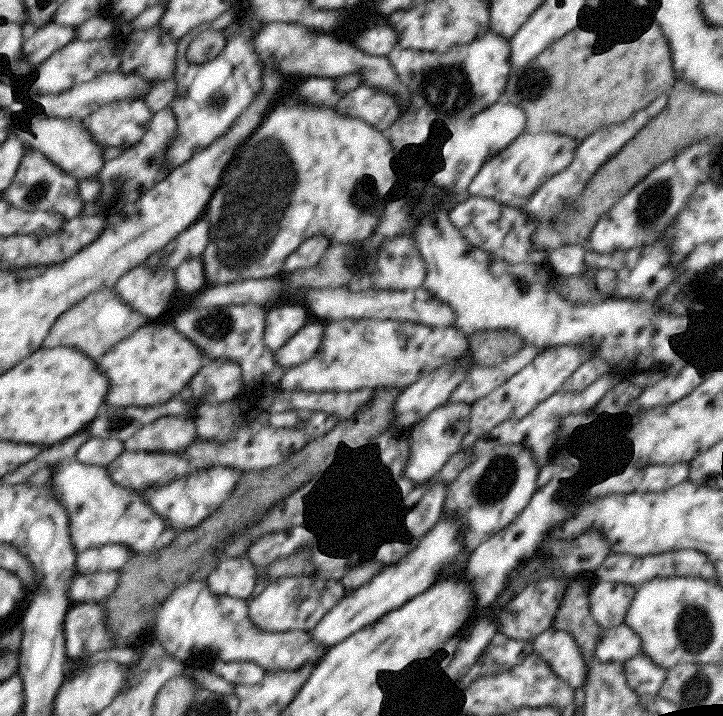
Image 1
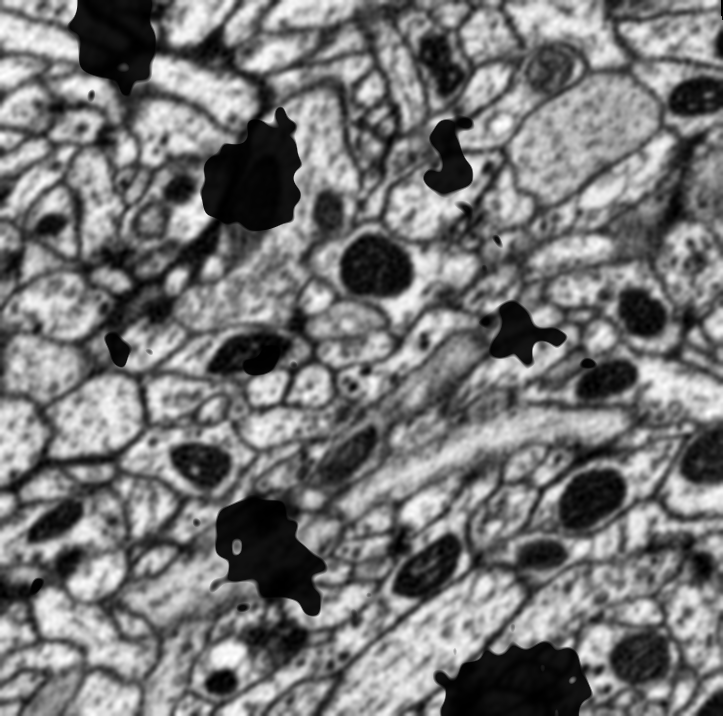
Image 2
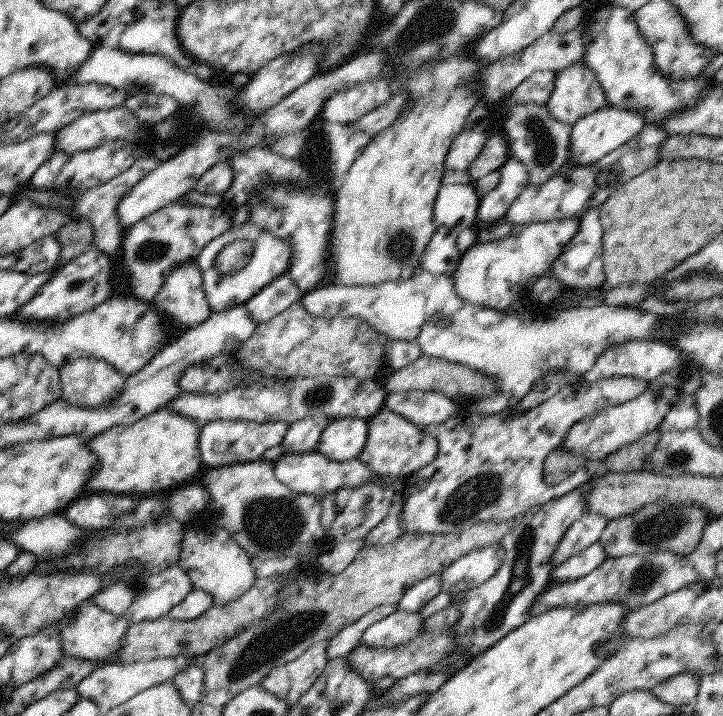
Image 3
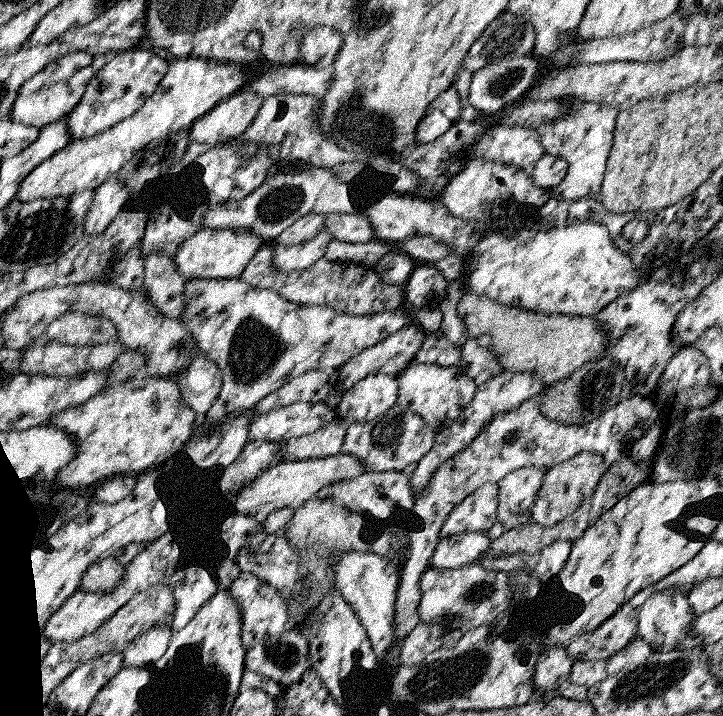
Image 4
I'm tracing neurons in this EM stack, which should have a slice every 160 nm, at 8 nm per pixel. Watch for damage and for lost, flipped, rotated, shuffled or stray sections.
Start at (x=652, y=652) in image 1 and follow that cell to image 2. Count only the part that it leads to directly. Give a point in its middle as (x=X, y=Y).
(x=610, y=658)

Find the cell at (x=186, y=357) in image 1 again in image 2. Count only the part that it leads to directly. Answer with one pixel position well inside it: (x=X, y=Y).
(x=104, y=416)

